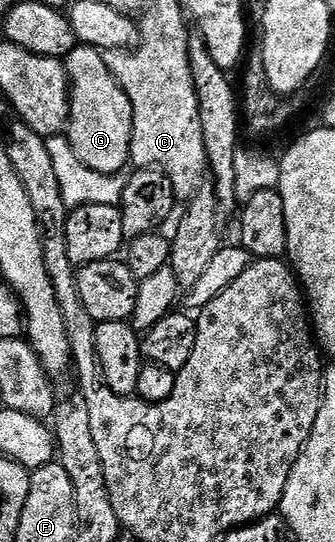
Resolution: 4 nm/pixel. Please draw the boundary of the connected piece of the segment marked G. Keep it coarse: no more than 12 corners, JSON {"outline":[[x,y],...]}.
{"outline":[[99,49],[64,57],[76,158],[130,164],[132,102]]}

